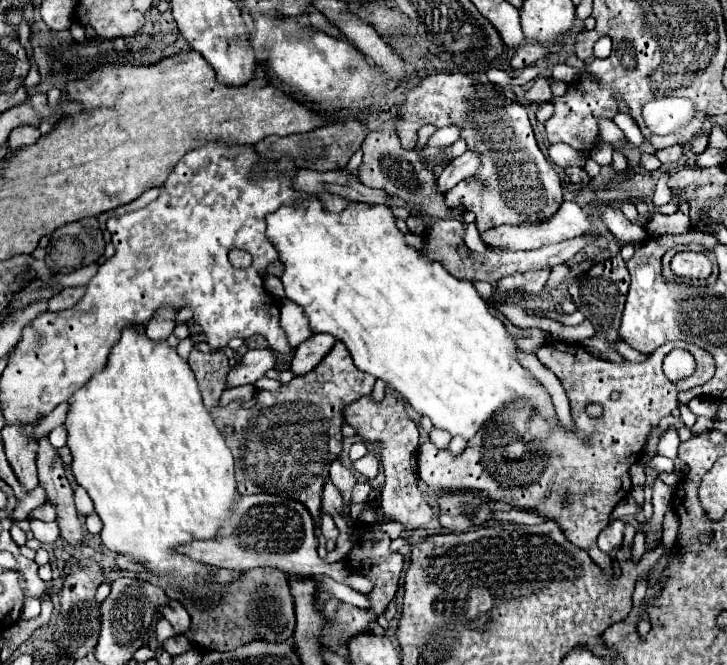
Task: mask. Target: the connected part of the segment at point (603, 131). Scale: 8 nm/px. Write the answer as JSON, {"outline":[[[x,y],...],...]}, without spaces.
{"outline":[[[600,117],[598,119],[598,129],[600,129],[600,135],[606,143],[612,143],[614,147],[618,145],[618,141],[622,139],[622,131],[616,127],[616,123],[612,119],[606,119],[606,117]]]}

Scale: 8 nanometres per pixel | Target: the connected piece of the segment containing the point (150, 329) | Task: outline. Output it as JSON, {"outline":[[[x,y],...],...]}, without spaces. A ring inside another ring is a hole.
{"outline":[[[162,309],[158,311],[152,321],[146,325],[146,335],[148,339],[156,341],[156,343],[162,343],[168,339],[168,335],[172,333],[174,329],[174,317],[176,317],[176,311],[170,311],[170,309]]]}

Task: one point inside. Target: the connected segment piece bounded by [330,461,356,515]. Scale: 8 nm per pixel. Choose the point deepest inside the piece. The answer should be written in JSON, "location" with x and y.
{"location":[341,477]}

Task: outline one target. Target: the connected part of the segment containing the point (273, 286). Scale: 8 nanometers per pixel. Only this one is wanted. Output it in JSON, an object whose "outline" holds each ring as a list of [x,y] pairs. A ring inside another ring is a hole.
{"outline":[[[266,275],[266,277],[264,277],[264,287],[266,287],[266,291],[268,291],[272,297],[284,299],[284,287],[282,287],[282,283],[280,283],[278,277]]]}

